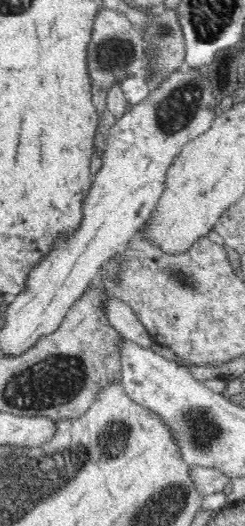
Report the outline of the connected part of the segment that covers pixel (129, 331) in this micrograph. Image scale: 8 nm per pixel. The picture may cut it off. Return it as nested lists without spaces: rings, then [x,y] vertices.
[[[107,296],[102,307],[113,329],[116,329],[125,340],[130,340],[143,348],[149,348],[155,343],[129,304],[117,297]]]

